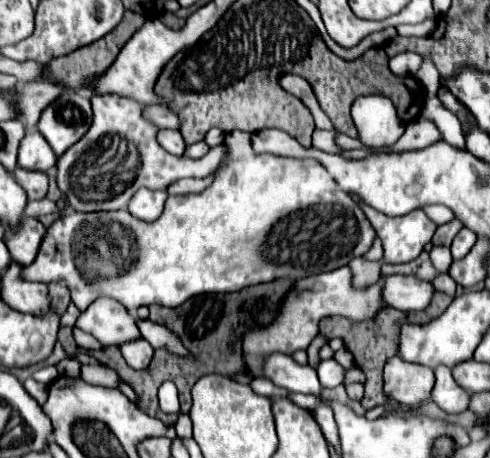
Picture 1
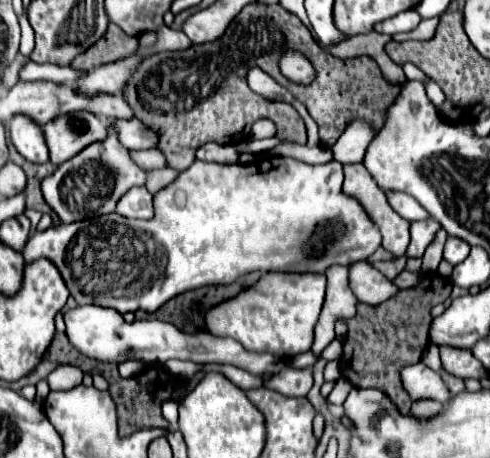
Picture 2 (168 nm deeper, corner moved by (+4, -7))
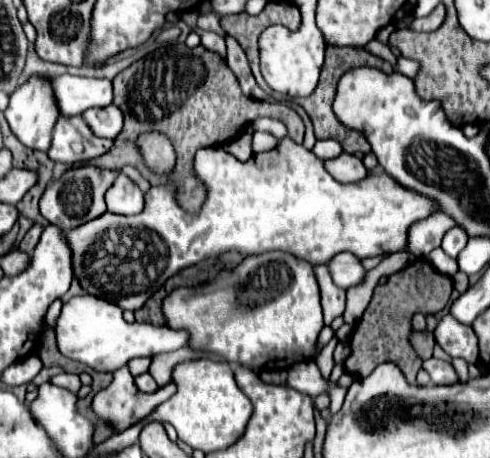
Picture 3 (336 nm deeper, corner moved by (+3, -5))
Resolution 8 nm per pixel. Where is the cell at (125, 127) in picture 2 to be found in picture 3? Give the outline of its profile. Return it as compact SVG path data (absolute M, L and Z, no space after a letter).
M111 104L111 106L105 106L105 108L93 108L93 110L87 110L83 114L83 118L89 122L91 130L101 136L101 138L111 138L115 140L121 130L123 130L123 112Z

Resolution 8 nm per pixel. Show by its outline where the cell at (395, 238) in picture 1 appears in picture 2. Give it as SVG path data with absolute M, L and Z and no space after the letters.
M362 164L344 166L343 192L356 196L370 218L378 224L382 232L382 246L394 256L404 256L410 242L410 222L400 218L384 198L384 192L376 188L370 172Z

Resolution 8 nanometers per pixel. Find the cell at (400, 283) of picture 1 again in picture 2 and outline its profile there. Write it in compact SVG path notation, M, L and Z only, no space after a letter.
M368 262L352 264L348 266L348 272L350 272L348 282L352 284L352 292L356 292L358 302L380 304L398 292L398 288Z

